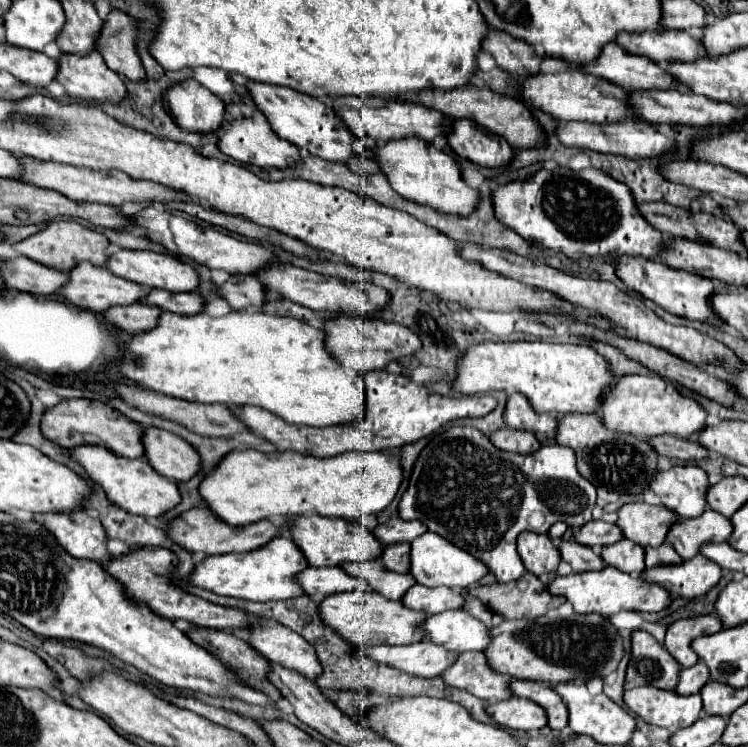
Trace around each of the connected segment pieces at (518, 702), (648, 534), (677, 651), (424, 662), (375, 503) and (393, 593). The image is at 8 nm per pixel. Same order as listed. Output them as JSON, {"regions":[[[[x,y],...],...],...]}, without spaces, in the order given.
{"regions":[[[[518,697],[492,703],[486,707],[486,711],[500,727],[508,729],[532,731],[532,729],[542,729],[548,723],[546,711],[540,705],[534,705],[532,701]]],[[[630,503],[618,511],[618,527],[622,527],[624,537],[642,547],[662,545],[678,519],[674,511],[648,503]]],[[[700,615],[692,619],[680,619],[668,627],[666,633],[666,649],[670,655],[684,667],[694,667],[698,663],[698,655],[692,651],[692,641],[702,635],[718,633],[724,625],[718,615]]],[[[420,641],[410,645],[376,645],[376,647],[364,647],[364,655],[370,655],[370,659],[396,667],[400,671],[406,671],[410,675],[418,677],[440,677],[450,665],[456,663],[458,655],[452,651],[446,651],[444,647],[438,647],[436,643]]],[[[254,449],[232,451],[222,459],[222,463],[202,481],[200,495],[208,507],[222,517],[222,521],[238,527],[250,525],[260,519],[274,515],[296,517],[296,515],[322,515],[322,517],[346,517],[360,519],[364,515],[384,511],[396,497],[402,483],[402,465],[392,453],[342,453],[338,457],[318,459],[310,455],[278,451],[278,453],[260,453]]],[[[378,561],[378,563],[346,563],[346,567],[342,567],[342,569],[346,569],[350,575],[354,575],[354,577],[358,577],[358,579],[364,579],[364,581],[370,585],[372,591],[384,595],[386,599],[402,599],[404,593],[406,593],[412,585],[416,585],[416,579],[414,579],[410,573],[394,573],[394,571],[386,569],[380,561]]]]}

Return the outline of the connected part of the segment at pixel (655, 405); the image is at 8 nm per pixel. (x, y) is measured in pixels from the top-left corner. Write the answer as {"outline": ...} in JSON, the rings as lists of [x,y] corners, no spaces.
{"outline":[[[626,375],[614,383],[614,387],[606,393],[602,401],[602,415],[606,427],[618,433],[630,433],[640,437],[656,437],[656,435],[676,435],[684,439],[692,439],[706,429],[708,411],[692,399],[684,397],[674,383],[662,379],[660,375]]]}

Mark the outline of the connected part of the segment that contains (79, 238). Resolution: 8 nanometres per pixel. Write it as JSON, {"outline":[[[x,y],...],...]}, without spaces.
{"outline":[[[52,221],[44,231],[36,233],[36,235],[32,235],[32,237],[28,237],[28,239],[12,245],[12,247],[14,247],[14,251],[18,251],[20,255],[24,255],[32,261],[38,261],[46,267],[68,273],[82,261],[90,261],[94,265],[106,265],[108,245],[110,245],[108,239],[90,227],[84,227],[76,221]]]}

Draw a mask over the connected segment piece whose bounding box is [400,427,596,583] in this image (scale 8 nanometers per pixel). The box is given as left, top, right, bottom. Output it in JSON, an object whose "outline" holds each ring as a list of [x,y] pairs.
{"outline":[[[450,427],[418,457],[410,485],[400,501],[400,517],[426,523],[430,531],[482,559],[500,583],[508,583],[516,581],[522,577],[522,571],[526,571],[522,569],[522,559],[516,551],[516,539],[522,531],[548,533],[548,529],[558,521],[564,521],[572,529],[580,529],[592,519],[594,505],[596,487],[578,473],[576,455],[570,447],[550,443],[540,447],[534,455],[514,455],[496,449],[490,439],[474,427]]]}

